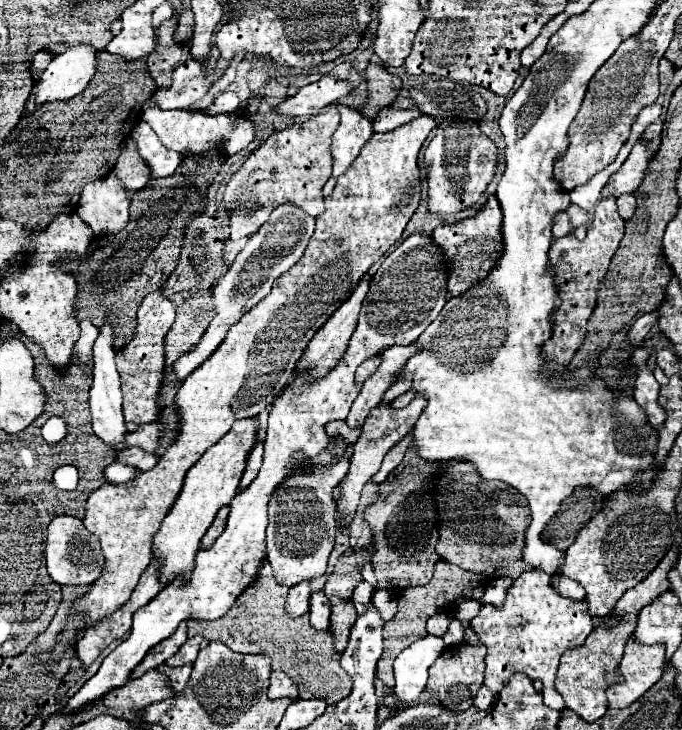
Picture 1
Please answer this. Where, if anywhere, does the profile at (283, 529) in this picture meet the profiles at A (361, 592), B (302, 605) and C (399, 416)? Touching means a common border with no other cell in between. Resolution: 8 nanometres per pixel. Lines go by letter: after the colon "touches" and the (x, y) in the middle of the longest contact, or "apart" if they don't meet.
A: apart
B: touches (299, 582)
C: touches (338, 514)

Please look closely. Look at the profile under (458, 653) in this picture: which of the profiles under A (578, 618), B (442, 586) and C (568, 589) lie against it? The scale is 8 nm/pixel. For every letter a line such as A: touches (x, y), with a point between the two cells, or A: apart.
A: touches (484, 659)
B: apart
C: apart

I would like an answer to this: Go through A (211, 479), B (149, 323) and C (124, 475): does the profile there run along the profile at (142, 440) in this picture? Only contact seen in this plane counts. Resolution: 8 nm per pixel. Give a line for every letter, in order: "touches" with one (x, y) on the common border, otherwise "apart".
A: apart
B: touches (141, 424)
C: apart

